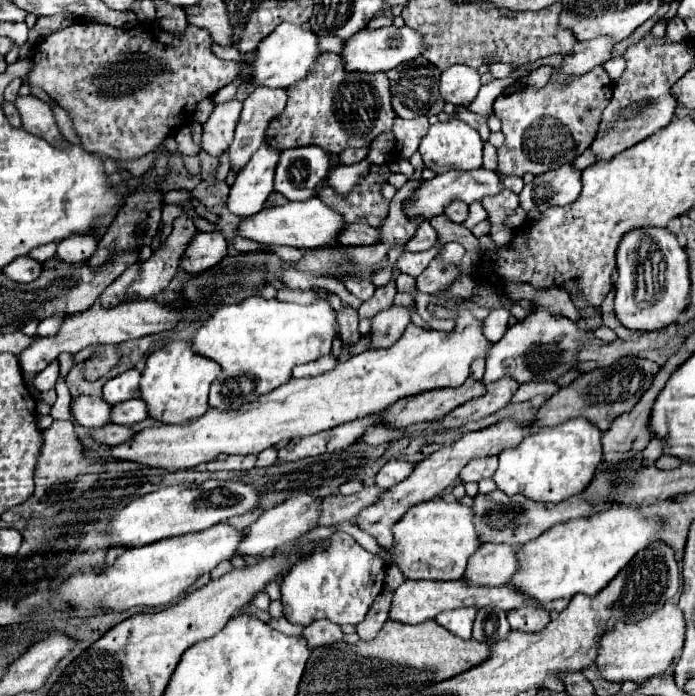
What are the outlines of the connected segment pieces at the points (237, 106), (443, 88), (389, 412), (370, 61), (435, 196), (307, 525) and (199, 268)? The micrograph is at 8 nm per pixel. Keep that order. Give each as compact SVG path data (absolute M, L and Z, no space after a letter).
M237 100L215 106L213 114L203 124L201 148L207 154L221 156L229 148L229 144L233 142L239 114L241 114L241 102L237 102Z
M451 66L441 74L439 80L441 98L455 106L471 104L479 88L481 88L479 74L469 66Z
M467 378L459 388L437 388L401 398L397 404L391 404L385 412L381 412L381 416L385 416L385 426L389 428L411 428L413 424L433 422L441 416L447 416L457 406L483 394L485 386Z
M387 26L387 28L365 28L357 34L353 34L351 38L345 40L343 50L339 52L339 56L343 56L343 68L349 72L387 72L395 66L399 66L401 62L413 60L421 54L423 48L423 38L419 32L415 32L409 26Z
M479 168L479 170L471 170L471 172L459 172L459 170L449 170L445 174L437 174L435 178L431 180L423 180L419 190L415 192L413 200L403 206L403 212L405 216L409 218L423 218L423 220L431 220L439 214L445 212L445 204L451 204L453 200L461 200L465 204L471 204L475 200L483 200L485 196L495 196L499 194L503 188L503 182L499 180L499 176L491 170L485 170L485 168Z
M299 494L293 496L289 500L285 500L283 504L265 510L257 522L253 522L247 530L245 530L245 540L241 540L235 556L271 556L279 546L297 540L299 536L303 536L305 532L309 532L311 528L315 528L315 522L319 518L319 506L321 500L311 498L309 494Z
M199 232L181 258L181 268L187 274L201 274L217 266L227 254L227 240L221 232Z

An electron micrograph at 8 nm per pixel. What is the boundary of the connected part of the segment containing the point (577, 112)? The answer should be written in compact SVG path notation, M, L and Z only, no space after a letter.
M597 66L565 88L549 82L539 90L527 88L517 94L499 96L493 106L495 116L501 120L501 132L505 134L505 144L499 148L499 172L503 176L537 176L573 162L593 144L601 114L609 104L609 94L613 96L613 82L607 70Z

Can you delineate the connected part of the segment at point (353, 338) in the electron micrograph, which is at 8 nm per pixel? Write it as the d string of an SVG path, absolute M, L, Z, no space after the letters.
M343 304L343 308L337 314L339 314L337 322L339 322L339 328L341 328L341 340L345 344L359 342L359 334L357 334L359 318L357 318L357 312L349 304Z

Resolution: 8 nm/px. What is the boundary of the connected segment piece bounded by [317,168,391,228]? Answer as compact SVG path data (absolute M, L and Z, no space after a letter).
M369 168L367 174L359 178L357 186L353 186L347 196L335 192L327 180L323 182L323 188L317 196L321 196L321 200L325 200L325 204L329 204L331 208L339 208L345 220L363 222L371 228L379 228L387 218L391 202L381 194L383 182L387 182L387 178L381 176L379 168Z

